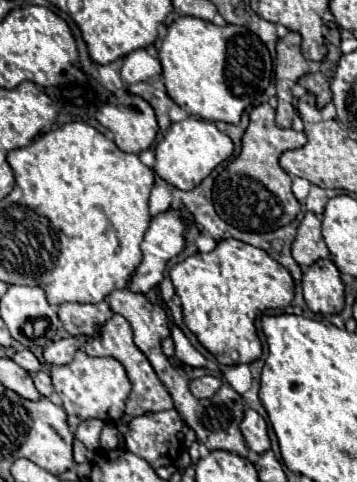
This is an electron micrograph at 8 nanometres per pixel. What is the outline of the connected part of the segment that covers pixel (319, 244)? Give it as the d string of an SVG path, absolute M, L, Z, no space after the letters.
M309 211L305 213L303 221L299 223L295 241L291 245L291 255L303 269L313 265L317 259L329 257L329 249L321 235L321 221Z

